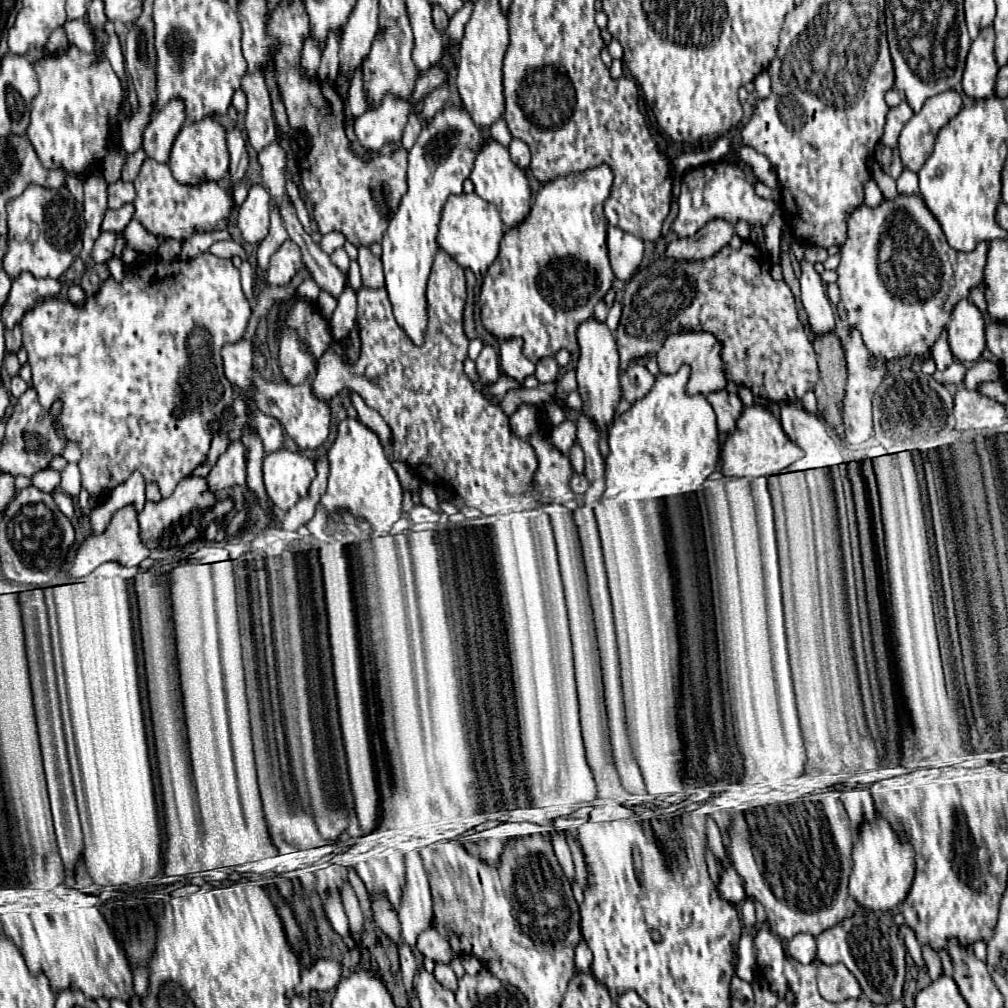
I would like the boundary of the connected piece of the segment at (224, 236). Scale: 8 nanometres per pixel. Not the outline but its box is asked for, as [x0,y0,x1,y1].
[181,230,229,258]

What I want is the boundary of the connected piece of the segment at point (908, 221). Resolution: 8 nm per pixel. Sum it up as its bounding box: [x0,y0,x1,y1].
[837,196,989,362]

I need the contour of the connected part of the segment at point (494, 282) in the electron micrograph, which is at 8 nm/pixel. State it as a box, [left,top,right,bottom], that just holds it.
[481,164,615,362]

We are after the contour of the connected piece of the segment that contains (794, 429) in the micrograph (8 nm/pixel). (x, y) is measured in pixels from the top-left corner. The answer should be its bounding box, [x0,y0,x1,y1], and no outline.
[781,404,841,470]

